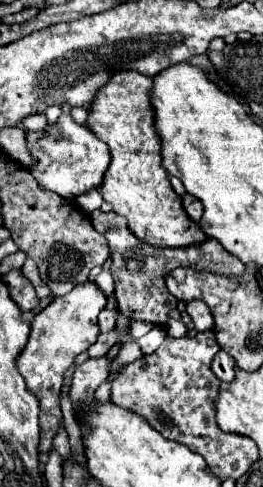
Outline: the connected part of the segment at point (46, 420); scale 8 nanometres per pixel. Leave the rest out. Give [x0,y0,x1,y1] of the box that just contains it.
[19,281,107,453]

